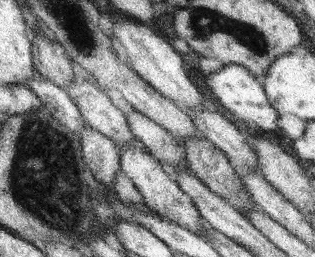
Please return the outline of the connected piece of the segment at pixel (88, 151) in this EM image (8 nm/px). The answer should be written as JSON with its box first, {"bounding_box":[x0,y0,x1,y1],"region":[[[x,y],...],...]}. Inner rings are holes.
{"bounding_box":[79,126,121,191],"region":[[[85,126],[79,136],[82,139],[82,157],[88,169],[100,182],[101,188],[108,187],[114,191],[115,176],[121,170],[119,147],[91,126]]]}

